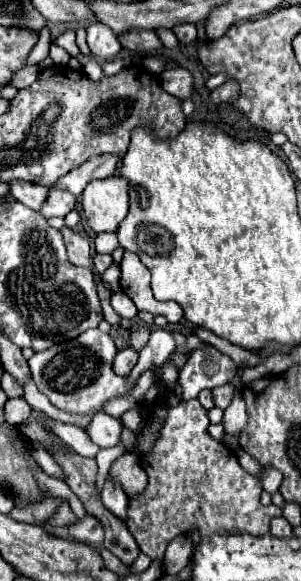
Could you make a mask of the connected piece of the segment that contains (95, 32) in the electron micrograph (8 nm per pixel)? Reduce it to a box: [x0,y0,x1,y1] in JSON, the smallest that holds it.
[86,20,122,60]

